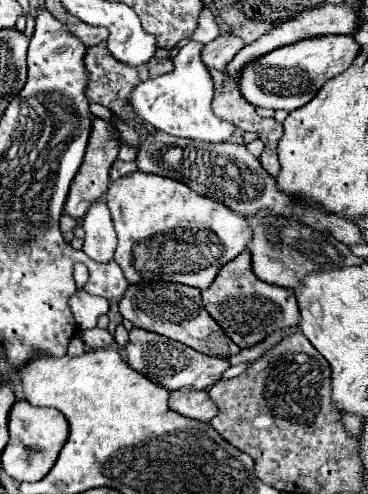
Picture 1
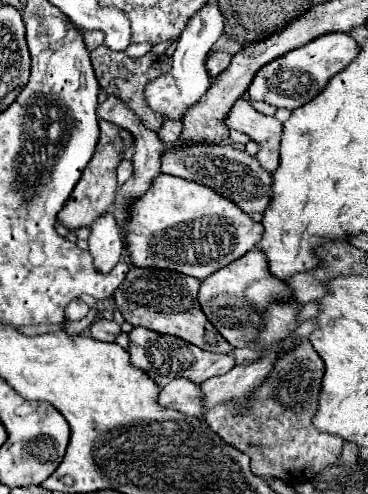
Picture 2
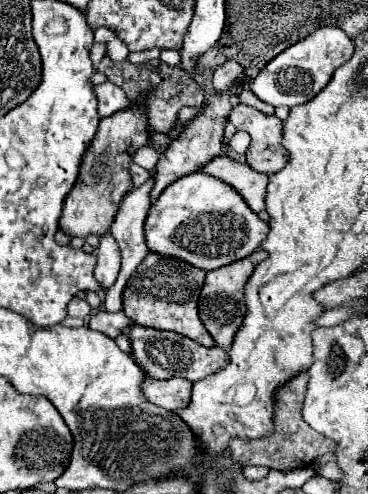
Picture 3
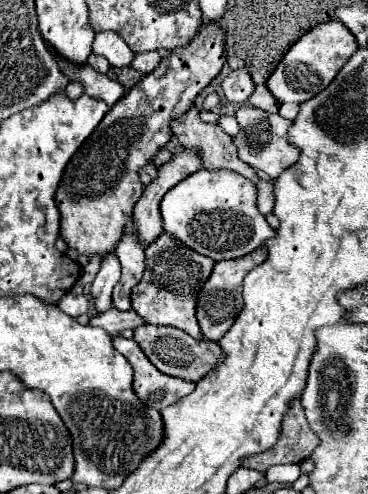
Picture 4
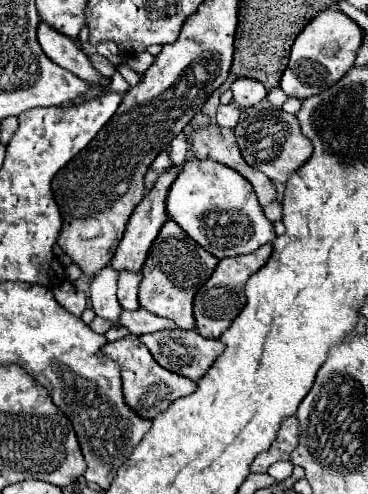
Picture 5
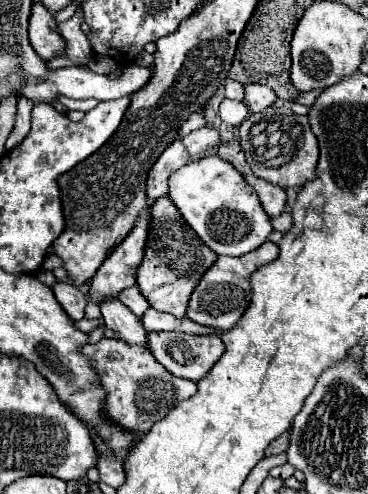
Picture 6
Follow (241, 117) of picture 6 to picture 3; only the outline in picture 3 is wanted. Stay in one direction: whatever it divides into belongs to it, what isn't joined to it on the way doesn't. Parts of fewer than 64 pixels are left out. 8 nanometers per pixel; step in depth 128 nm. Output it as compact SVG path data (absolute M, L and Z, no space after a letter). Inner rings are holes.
M238 130L238 132L232 136L232 140L230 140L232 150L236 150L238 154L244 154L246 148L248 148L248 144L250 144L250 136L248 136L244 130Z

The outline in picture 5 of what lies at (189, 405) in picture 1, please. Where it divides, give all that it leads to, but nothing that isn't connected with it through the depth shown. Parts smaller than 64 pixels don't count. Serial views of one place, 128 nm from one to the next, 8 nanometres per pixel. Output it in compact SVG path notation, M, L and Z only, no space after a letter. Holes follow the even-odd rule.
M128 334L126 338L120 338L116 342L108 342L102 346L102 352L114 360L122 370L120 370L120 376L122 376L122 392L124 392L124 400L126 404L140 416L140 418L146 418L146 420L152 420L156 414L164 412L174 400L182 398L182 396L188 396L196 390L196 382L180 376L180 374L174 374L166 368L162 368L154 358L152 354L148 352L148 348L138 340L138 336L134 334ZM164 382L164 388L148 388L152 384L162 384Z

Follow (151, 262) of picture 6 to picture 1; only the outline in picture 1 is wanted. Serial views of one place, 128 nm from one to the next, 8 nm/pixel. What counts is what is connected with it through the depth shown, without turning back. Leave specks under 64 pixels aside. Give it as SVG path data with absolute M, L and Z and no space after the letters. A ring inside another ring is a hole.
M130 284L118 304L122 318L130 320L134 326L142 328L142 330L152 330L156 334L164 334L166 338L178 340L188 344L190 348L210 354L210 356L234 356L240 352L240 348L236 344L232 344L232 340L224 334L224 330L216 324L216 320L212 320L206 312L206 308L202 306L202 298L200 298L200 290L192 288L192 286L184 286L184 284L164 284L156 290L144 290L142 284Z

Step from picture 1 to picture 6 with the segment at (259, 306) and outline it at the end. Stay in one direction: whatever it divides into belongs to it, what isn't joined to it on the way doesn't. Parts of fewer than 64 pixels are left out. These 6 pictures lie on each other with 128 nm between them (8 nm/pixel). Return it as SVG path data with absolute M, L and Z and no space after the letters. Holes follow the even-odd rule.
M264 242L256 250L244 254L244 256L238 256L238 258L218 256L218 260L204 272L198 286L194 288L194 292L188 300L186 316L204 326L220 328L224 332L230 330L242 318L242 314L246 312L246 308L250 304L250 298L252 298L250 274L276 258L278 258L278 246L274 242Z

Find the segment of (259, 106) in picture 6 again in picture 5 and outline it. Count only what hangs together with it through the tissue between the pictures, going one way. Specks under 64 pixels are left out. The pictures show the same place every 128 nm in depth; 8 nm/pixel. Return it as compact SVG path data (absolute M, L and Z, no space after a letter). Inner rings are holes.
M238 78L232 82L230 90L234 92L234 104L240 108L250 108L260 104L266 98L266 88L258 80L250 78Z

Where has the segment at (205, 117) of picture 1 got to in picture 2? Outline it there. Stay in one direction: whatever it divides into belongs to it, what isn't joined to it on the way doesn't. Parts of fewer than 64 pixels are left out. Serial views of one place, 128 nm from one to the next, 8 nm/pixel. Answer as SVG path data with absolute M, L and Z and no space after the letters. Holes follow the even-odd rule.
M204 4L194 16L192 20L188 20L186 28L182 30L180 38L178 38L178 48L172 56L174 66L168 74L152 80L146 86L144 98L148 100L148 104L152 106L152 110L164 114L164 118L176 118L182 120L186 108L190 108L192 104L196 104L200 100L200 96L204 96L204 92L210 88L212 80L204 68L204 60L210 52L210 48L214 46L214 42L222 36L224 32L224 18L222 12L218 8L218 4Z

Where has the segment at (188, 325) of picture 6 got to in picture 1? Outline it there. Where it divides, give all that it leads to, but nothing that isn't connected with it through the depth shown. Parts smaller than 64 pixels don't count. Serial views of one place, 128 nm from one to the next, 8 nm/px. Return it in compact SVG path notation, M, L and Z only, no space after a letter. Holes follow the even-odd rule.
M90 328L90 330L84 330L84 344L88 348L104 348L104 346L112 346L114 344L114 338L108 330L104 328Z

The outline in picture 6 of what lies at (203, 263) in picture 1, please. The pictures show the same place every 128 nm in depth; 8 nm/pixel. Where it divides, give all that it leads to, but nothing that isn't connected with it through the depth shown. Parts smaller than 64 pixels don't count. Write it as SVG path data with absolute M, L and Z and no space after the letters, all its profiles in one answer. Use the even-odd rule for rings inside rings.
M220 156L192 160L170 176L170 194L184 220L216 254L240 256L256 250L274 230L256 192L246 184L242 174Z

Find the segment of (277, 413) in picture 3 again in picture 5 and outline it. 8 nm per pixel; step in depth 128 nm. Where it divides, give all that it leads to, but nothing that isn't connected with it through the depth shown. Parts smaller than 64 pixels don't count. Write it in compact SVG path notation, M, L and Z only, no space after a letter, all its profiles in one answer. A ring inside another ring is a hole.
M290 416L282 422L272 446L266 452L262 452L260 456L256 456L250 470L252 472L266 472L270 464L280 462L280 460L290 460L290 452L292 452L292 448L296 448L296 436L298 436L296 416Z

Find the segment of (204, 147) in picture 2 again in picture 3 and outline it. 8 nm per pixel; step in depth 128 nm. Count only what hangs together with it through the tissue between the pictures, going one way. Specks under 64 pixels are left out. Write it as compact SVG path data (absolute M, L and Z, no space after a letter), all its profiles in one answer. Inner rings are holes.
M218 156L212 162L208 162L202 168L204 174L222 178L224 182L232 184L248 202L252 212L262 212L266 208L264 196L266 196L266 186L268 186L268 176L260 174L246 164L240 164L228 156Z

